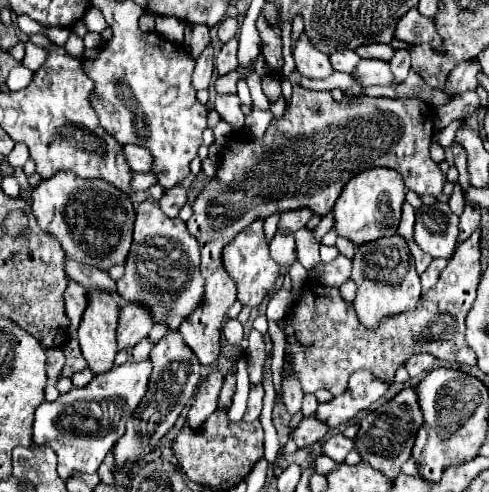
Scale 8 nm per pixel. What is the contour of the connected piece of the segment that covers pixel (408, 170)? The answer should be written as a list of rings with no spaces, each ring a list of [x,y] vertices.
[[[300,85],[292,89],[292,101],[284,113],[284,119],[272,119],[262,139],[230,139],[222,149],[222,163],[218,171],[228,171],[226,181],[210,181],[204,191],[196,197],[192,205],[192,217],[188,219],[188,233],[196,237],[202,253],[200,273],[204,275],[204,303],[188,315],[180,325],[180,333],[184,335],[186,345],[196,353],[202,365],[214,365],[220,357],[220,339],[222,339],[222,323],[226,319],[228,307],[236,301],[234,281],[226,275],[222,267],[222,249],[234,237],[224,237],[226,231],[242,231],[256,219],[266,219],[276,211],[310,207],[318,215],[326,215],[332,211],[342,187],[360,171],[370,167],[390,167],[396,169],[404,177],[406,189],[418,195],[442,195],[446,177],[440,173],[438,165],[430,159],[430,141],[434,135],[432,123],[432,107],[420,99],[386,99],[386,97],[344,97],[342,103],[336,103],[330,91],[310,91]]]

